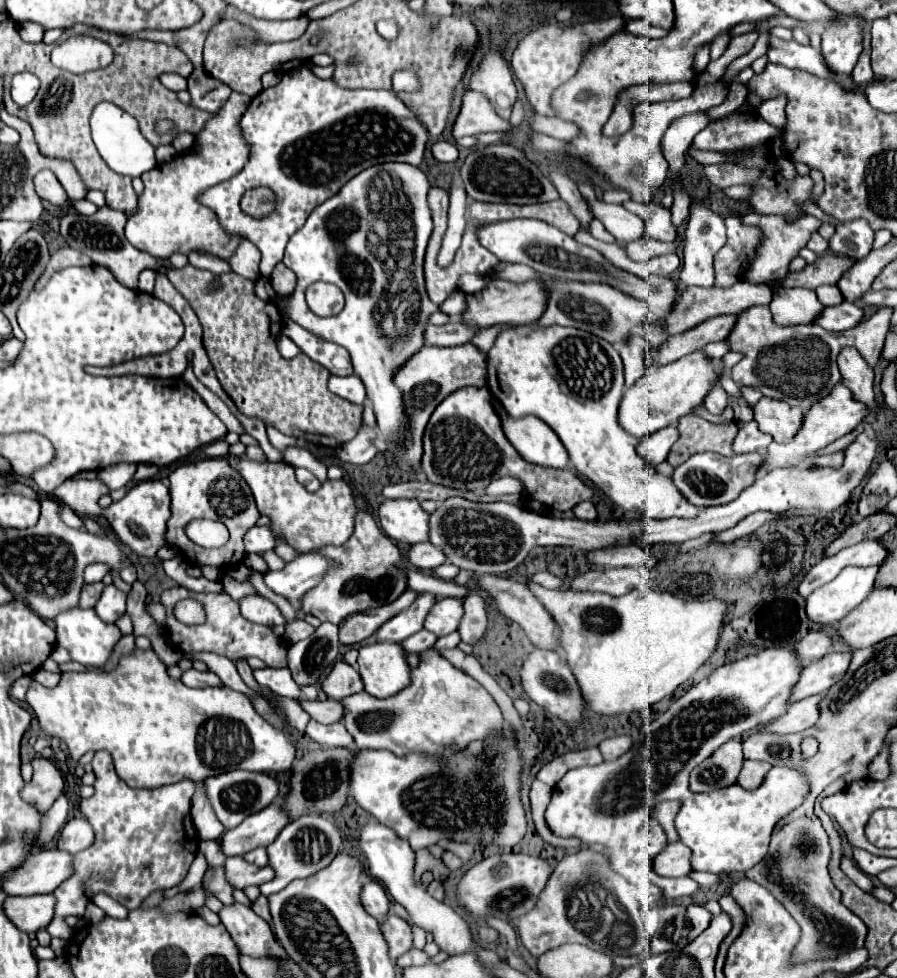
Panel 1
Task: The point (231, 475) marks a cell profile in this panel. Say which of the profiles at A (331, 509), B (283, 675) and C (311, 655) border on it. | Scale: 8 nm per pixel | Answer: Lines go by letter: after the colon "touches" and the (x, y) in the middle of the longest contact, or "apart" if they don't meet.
A: touches (249, 487)
B: apart
C: apart

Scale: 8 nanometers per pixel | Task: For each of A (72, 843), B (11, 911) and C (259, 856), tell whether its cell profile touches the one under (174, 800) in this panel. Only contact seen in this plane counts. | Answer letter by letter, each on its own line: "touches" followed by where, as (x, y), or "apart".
A: touches (92, 833)
B: touches (54, 910)
C: apart

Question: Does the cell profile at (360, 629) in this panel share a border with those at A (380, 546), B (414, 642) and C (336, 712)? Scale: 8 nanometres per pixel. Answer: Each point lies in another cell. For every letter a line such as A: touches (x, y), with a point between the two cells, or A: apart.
A: touches (376, 606)
B: apart
C: apart

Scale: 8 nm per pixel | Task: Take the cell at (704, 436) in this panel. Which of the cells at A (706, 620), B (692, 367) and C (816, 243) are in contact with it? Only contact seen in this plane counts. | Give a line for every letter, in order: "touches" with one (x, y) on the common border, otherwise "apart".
A: apart
B: touches (683, 416)
C: apart

